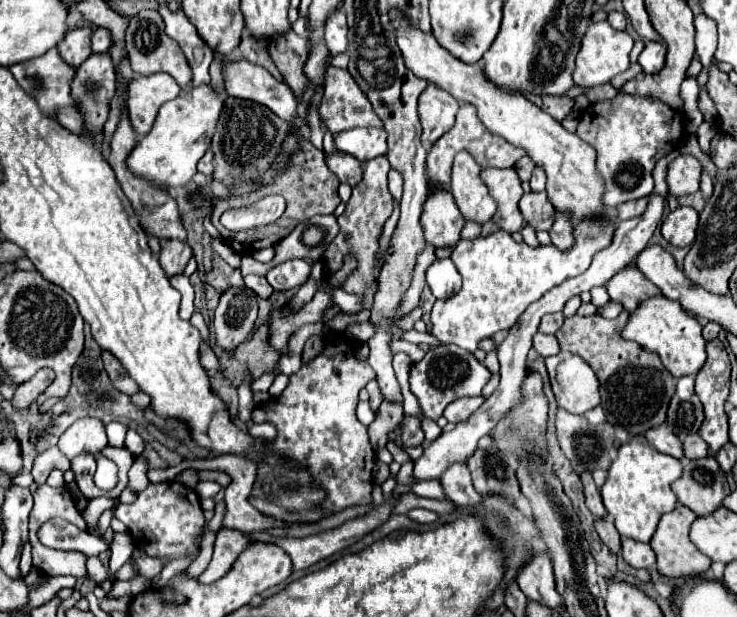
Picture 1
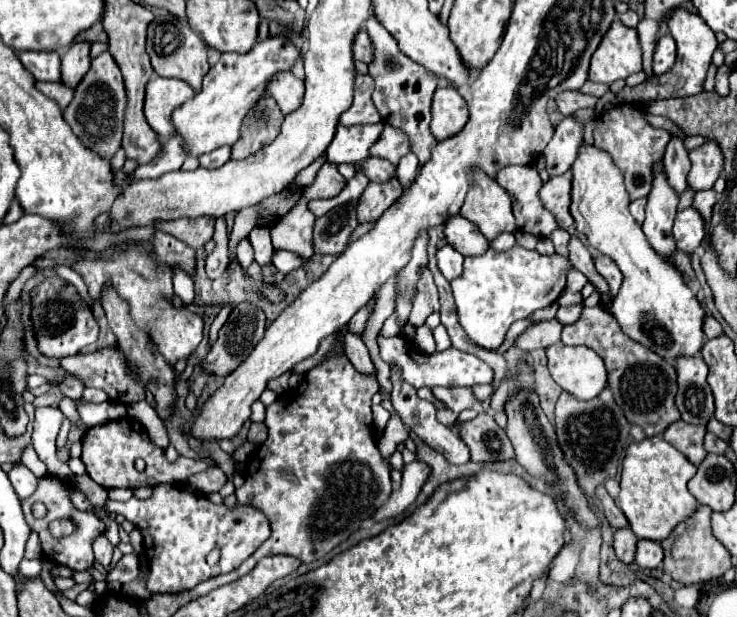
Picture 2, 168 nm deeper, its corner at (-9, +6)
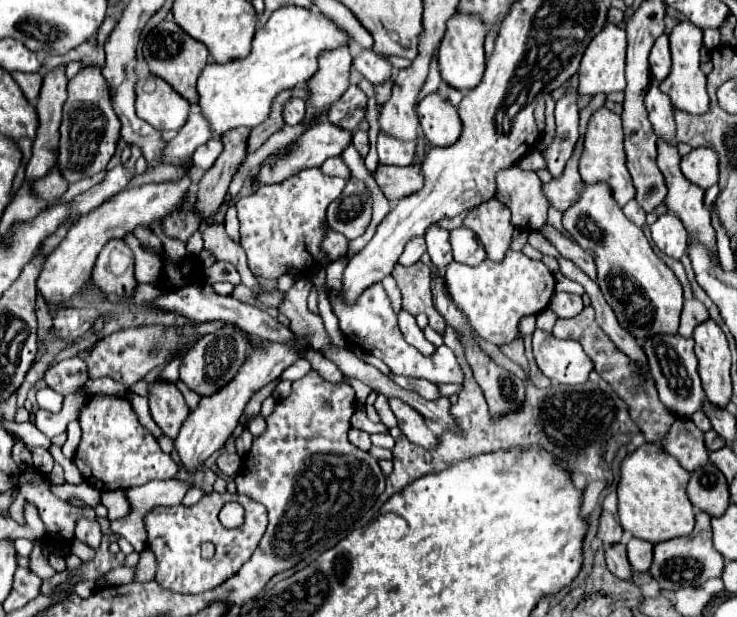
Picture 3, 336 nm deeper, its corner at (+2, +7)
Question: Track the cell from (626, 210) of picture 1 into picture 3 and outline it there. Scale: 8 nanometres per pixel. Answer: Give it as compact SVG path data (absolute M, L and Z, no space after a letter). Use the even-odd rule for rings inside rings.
M636 200L628 202L628 204L622 208L622 212L624 212L626 218L628 218L630 222L634 222L636 226L644 226L644 222L646 222L646 212L638 206Z

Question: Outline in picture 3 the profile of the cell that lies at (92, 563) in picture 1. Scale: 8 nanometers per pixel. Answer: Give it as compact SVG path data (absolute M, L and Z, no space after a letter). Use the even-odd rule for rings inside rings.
M80 518L80 522L76 524L76 538L80 538L80 542L88 544L90 548L98 550L100 540L102 540L100 524L98 524L96 520L86 520L86 518Z

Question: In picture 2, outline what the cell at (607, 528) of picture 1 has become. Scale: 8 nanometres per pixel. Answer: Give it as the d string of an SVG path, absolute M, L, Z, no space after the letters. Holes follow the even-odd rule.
M619 529L615 533L613 549L615 549L617 559L623 561L625 565L629 565L629 563L635 561L635 545L637 545L637 537L633 535L631 529Z

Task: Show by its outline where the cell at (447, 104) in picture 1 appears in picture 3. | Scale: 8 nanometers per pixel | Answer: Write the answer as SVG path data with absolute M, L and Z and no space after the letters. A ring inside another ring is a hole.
M442 92L428 94L418 104L418 118L426 140L432 146L450 146L458 140L462 124L456 106Z

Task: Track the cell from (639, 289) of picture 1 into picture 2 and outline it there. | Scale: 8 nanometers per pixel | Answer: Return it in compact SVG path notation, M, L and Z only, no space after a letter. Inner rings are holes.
M595 255L595 257L593 257L593 263L595 263L597 271L599 271L599 273L605 277L605 281L609 283L611 293L617 295L617 291L619 291L619 287L621 287L621 281L623 281L621 271L619 271L619 269L615 267L615 263L611 263L611 259L607 259L605 255Z

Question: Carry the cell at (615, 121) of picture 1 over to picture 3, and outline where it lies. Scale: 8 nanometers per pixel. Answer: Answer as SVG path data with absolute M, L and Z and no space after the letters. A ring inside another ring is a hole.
M602 106L588 120L588 130L586 130L586 138L584 138L584 152L580 158L582 180L584 182L608 182L612 192L614 192L614 198L620 206L624 206L636 194L636 190L632 186L630 172L626 170L626 154L624 154L622 138L624 138L622 118Z

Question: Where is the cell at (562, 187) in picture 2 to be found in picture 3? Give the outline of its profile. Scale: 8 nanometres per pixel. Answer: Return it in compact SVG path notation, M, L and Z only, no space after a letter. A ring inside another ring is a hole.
M584 138L578 140L578 144L574 148L574 154L566 162L566 168L564 168L562 176L552 178L550 182L542 184L544 196L548 196L550 206L556 208L556 210L566 210L578 198L578 192L582 190L582 178L580 178L580 172L578 172L578 160L580 160L582 150L584 150L582 142L584 142Z

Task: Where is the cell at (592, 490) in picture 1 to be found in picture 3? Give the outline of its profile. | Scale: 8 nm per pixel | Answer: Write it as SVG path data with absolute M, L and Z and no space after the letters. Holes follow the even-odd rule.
M602 510L600 514L600 524L598 524L598 538L602 540L602 544L616 544L622 538L622 526L616 522L616 518Z

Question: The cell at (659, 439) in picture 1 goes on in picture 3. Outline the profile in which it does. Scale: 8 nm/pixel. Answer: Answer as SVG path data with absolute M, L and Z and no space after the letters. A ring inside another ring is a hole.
M678 418L672 426L670 432L666 434L662 448L678 458L680 466L688 472L704 466L708 462L708 450L702 440L702 432L694 426L694 422Z

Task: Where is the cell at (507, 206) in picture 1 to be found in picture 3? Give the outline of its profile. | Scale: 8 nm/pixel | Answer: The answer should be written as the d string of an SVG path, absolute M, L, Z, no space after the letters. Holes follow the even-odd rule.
M512 166L508 170L500 170L496 174L496 200L506 204L512 212L512 224L518 230L540 230L546 224L548 214L548 200L540 192L542 182L538 180L536 172L526 172L518 166Z

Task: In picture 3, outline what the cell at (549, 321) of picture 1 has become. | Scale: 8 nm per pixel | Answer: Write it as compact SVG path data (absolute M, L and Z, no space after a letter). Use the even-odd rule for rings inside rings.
M556 292L550 300L548 306L558 318L572 318L576 314L580 314L582 306L582 298L576 294L568 294L568 292Z

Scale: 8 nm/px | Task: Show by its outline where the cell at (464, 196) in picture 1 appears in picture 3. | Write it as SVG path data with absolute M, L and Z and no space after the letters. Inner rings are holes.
M496 198L482 202L468 212L464 226L480 238L490 260L500 262L504 258L512 240L514 226L510 224L510 210L502 202L498 202Z

